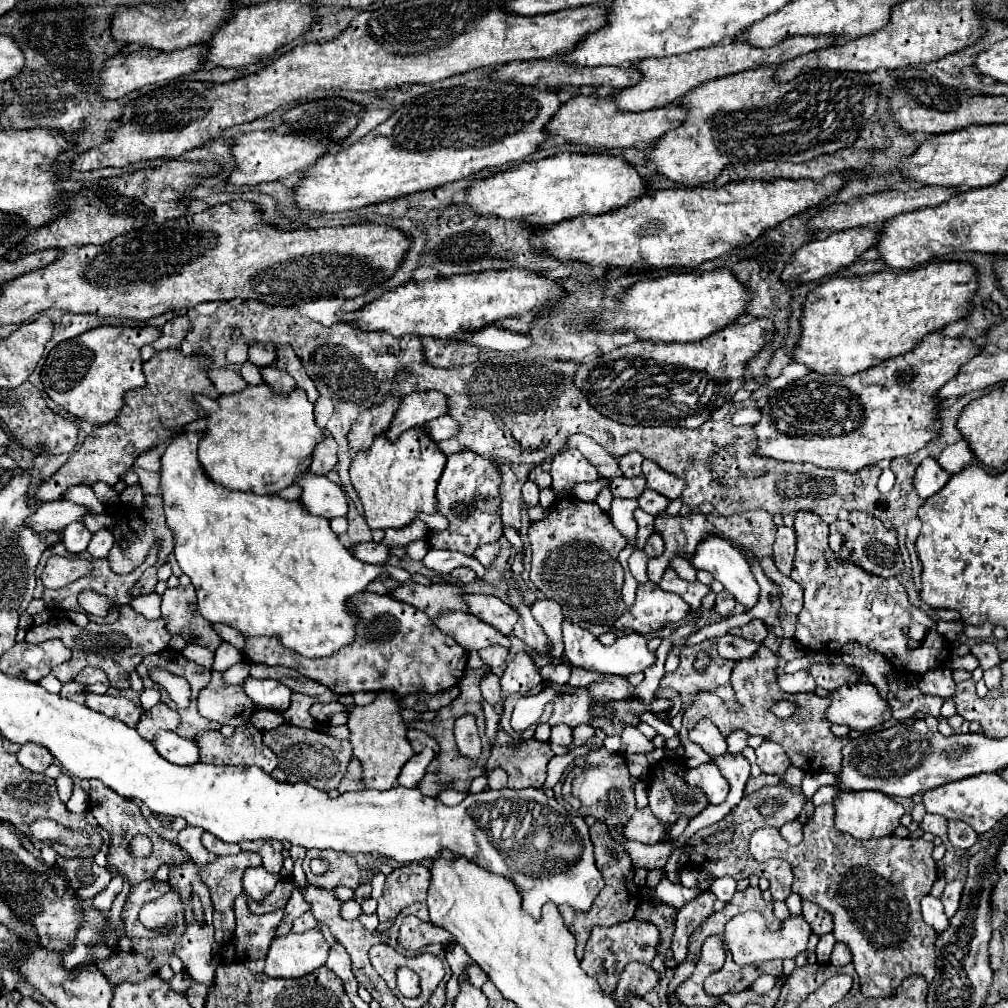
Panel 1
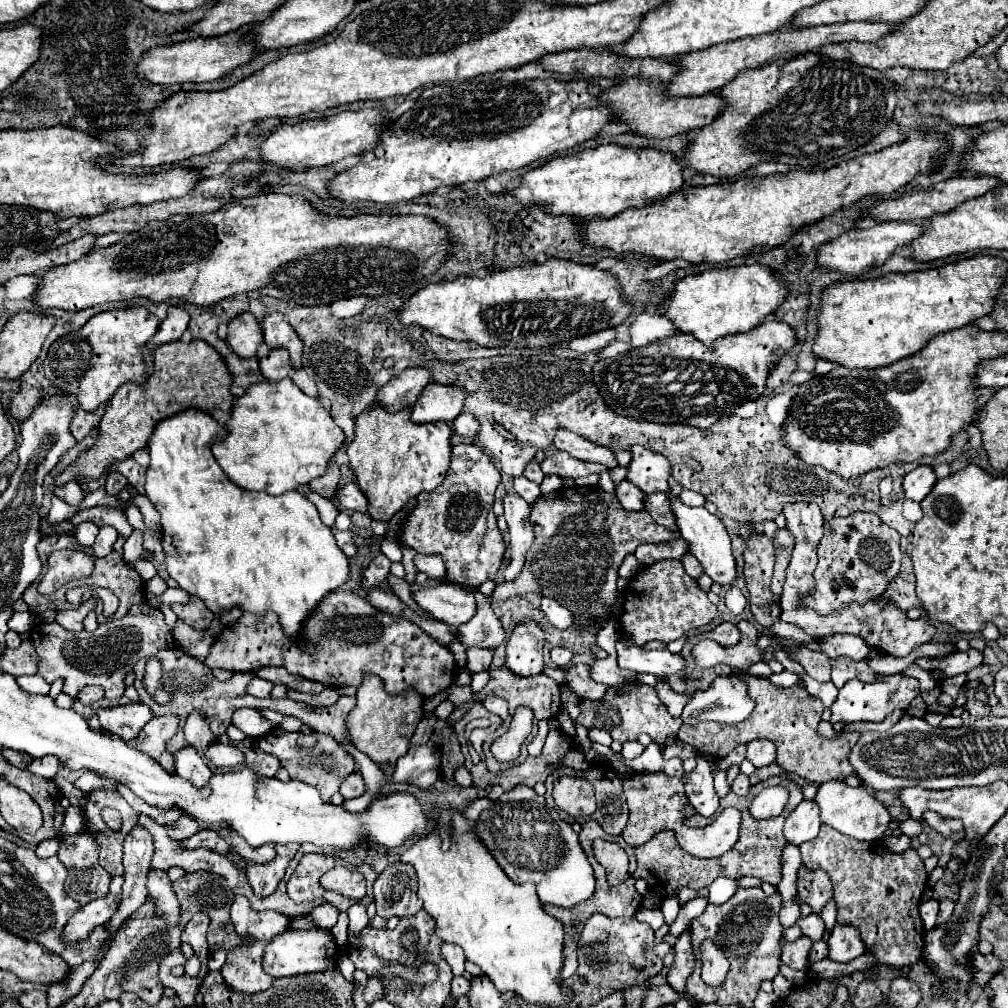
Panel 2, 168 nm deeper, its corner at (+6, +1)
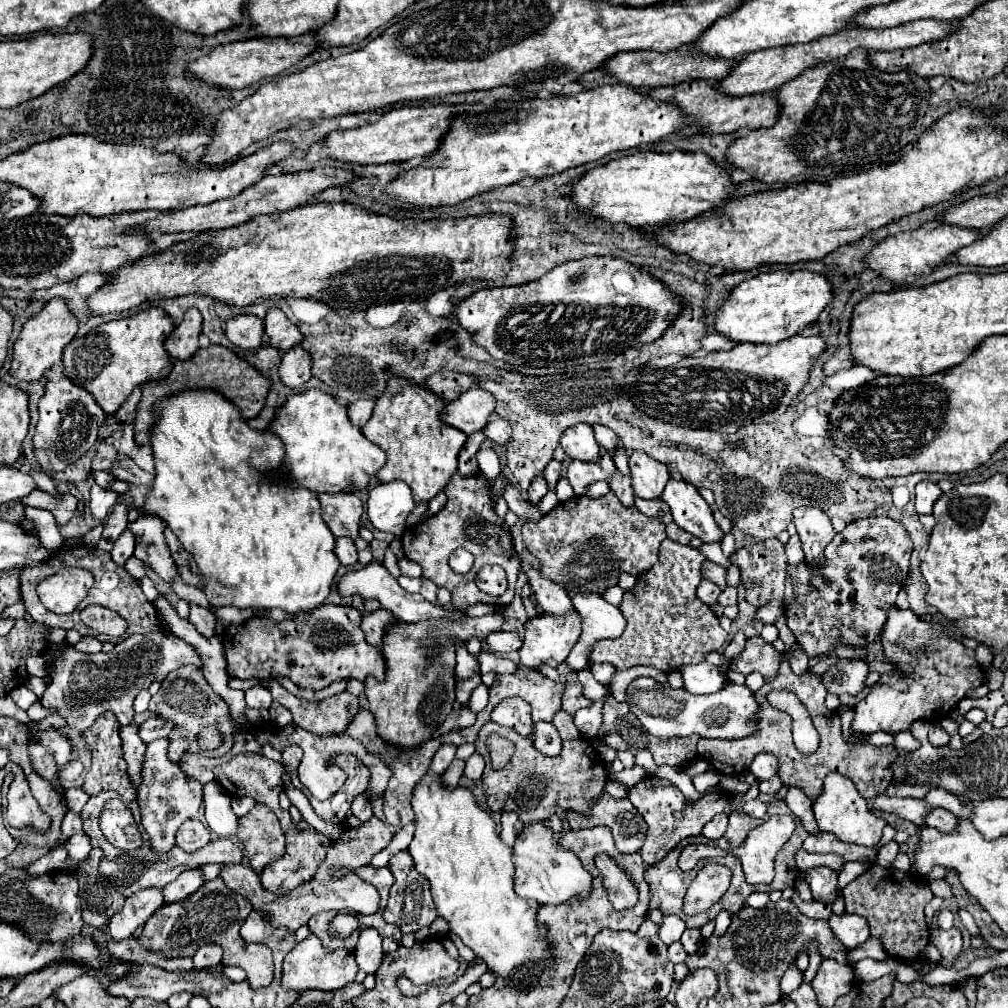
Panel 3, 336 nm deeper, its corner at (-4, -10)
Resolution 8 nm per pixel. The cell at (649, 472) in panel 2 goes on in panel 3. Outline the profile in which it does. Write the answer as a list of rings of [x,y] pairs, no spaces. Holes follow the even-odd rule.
[[[644,451],[630,455],[630,477],[636,497],[658,499],[670,481],[670,471],[664,463],[648,457]]]

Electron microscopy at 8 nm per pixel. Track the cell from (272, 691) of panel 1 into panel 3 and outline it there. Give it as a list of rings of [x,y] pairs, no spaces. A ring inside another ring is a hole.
[[[256,685],[256,687],[252,687],[252,689],[244,691],[244,693],[246,693],[248,707],[254,707],[254,709],[270,709],[270,705],[274,701],[270,691],[266,687],[262,687],[262,685]]]

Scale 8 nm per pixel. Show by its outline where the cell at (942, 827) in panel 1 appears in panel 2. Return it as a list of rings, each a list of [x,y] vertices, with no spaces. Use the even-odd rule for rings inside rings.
[[[906,818],[906,820],[902,820],[902,822],[898,822],[898,828],[904,832],[904,834],[908,834],[908,836],[918,836],[920,832],[922,832],[922,826],[920,826],[920,822],[918,820],[910,820],[910,818]]]

